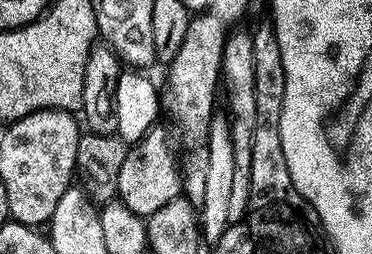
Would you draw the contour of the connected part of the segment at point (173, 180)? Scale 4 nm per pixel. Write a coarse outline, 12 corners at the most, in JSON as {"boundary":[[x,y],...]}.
{"boundary":[[157,126],[131,145],[119,203],[145,218],[181,199],[172,136]]}

